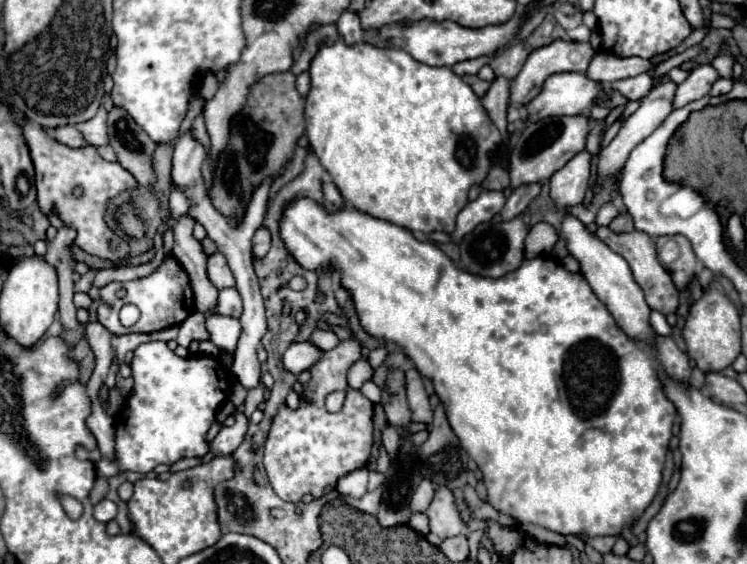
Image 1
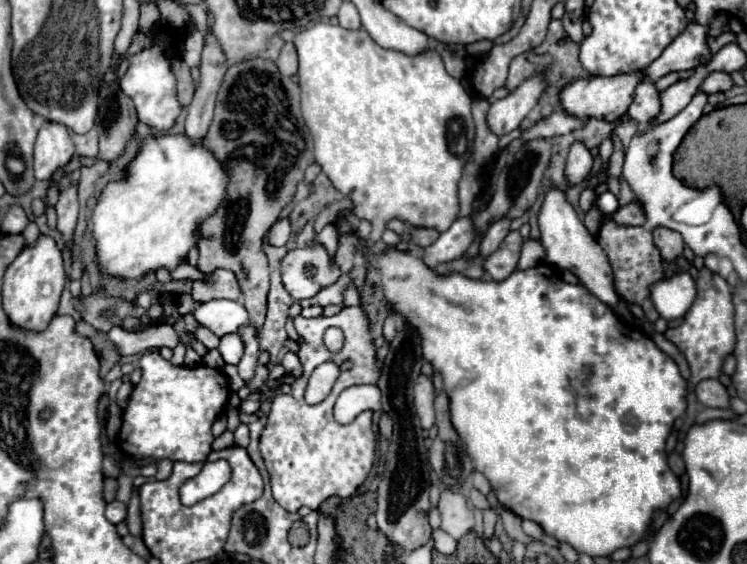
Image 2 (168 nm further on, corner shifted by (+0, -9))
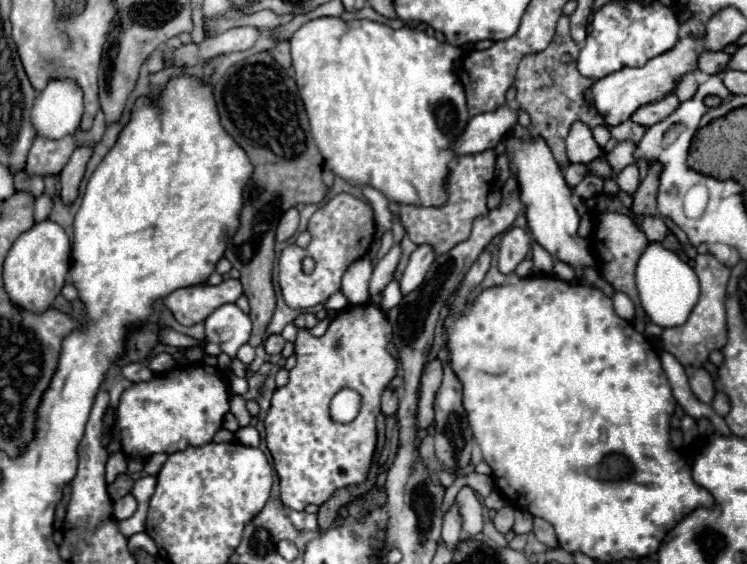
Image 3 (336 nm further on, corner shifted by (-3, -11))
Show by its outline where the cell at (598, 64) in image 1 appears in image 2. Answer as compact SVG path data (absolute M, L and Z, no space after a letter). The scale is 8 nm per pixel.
M689 22L687 28L663 50L663 54L645 68L649 80L659 80L661 76L677 70L693 70L699 64L711 60L711 50L707 44L707 26Z

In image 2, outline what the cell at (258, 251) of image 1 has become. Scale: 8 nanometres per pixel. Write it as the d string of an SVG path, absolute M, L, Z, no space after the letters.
M281 218L269 230L269 242L273 246L285 246L289 240L289 234L291 234L291 222L289 222L289 218Z

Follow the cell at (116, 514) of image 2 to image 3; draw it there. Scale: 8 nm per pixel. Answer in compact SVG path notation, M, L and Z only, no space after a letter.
M126 494L124 498L120 498L120 500L114 502L114 518L116 520L126 520L134 512L136 512L136 500L134 500L132 494Z

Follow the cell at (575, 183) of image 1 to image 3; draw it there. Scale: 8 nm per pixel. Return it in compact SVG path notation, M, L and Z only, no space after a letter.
M574 124L570 136L566 138L568 160L574 164L590 164L592 160L600 158L604 150L592 138L592 132L584 124Z

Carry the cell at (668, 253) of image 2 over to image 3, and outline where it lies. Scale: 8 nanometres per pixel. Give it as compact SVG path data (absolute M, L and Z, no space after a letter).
M646 216L640 220L640 228L646 232L646 238L650 242L660 242L668 236L668 224L660 216Z

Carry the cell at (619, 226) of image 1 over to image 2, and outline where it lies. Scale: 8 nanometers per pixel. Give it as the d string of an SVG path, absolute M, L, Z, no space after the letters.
M637 200L621 206L615 214L613 214L613 220L617 224L623 224L623 226L643 226L645 224L645 214L643 214L643 208L639 206Z

